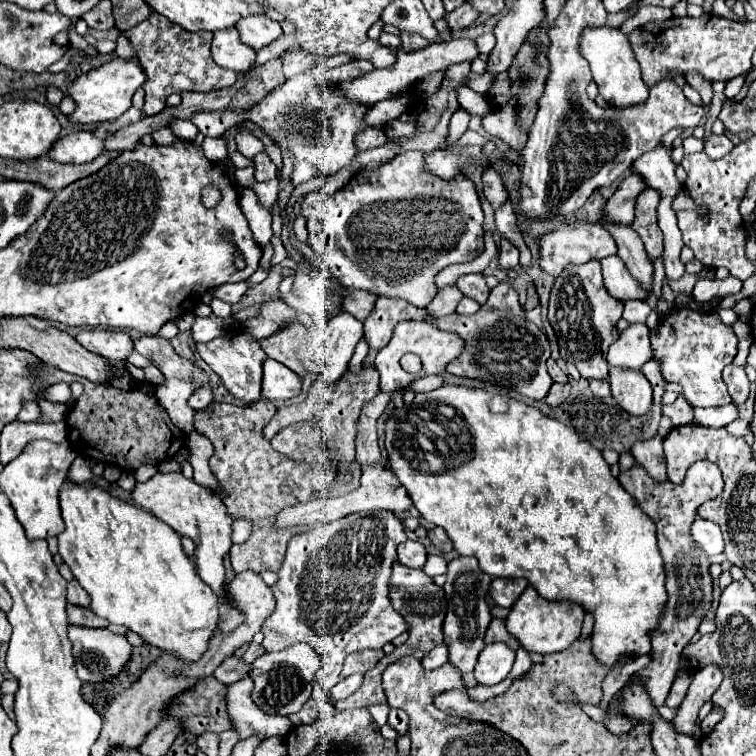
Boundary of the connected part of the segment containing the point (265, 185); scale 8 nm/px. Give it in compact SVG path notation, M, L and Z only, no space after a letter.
M269 180L269 182L255 182L253 184L247 184L255 190L257 194L257 200L263 208L267 208L269 212L277 206L277 194L279 194L279 186L277 186L277 180Z

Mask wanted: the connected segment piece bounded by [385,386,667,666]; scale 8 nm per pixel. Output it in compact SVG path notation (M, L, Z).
M441 386L437 390L417 394L411 406L403 406L397 410L397 416L387 420L385 424L385 450L389 452L391 460L391 470L403 482L407 492L411 494L411 500L419 514L435 524L441 526L449 538L453 540L455 550L459 556L473 556L479 560L479 568L497 578L527 578L529 584L539 592L549 602L561 602L569 600L579 606L583 606L585 612L591 612L595 616L595 628L593 628L593 652L595 658L603 666L613 666L619 662L621 656L633 656L633 654L649 654L651 650L651 632L657 630L659 618L663 614L663 606L667 604L667 592L665 592L665 570L663 570L663 558L657 548L657 534L655 534L655 524L647 514L639 510L639 504L631 494L619 484L617 478L611 476L609 464L603 460L601 452L591 446L587 440L581 440L579 434L557 422L551 416L545 416L539 412L535 406L529 406L519 400L509 400L505 412L493 412L489 408L491 394L481 388L465 388L465 386Z

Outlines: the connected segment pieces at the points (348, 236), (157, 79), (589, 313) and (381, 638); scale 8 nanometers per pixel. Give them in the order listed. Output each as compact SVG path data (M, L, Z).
M403 152L377 170L361 170L335 194L309 192L301 200L301 216L307 220L309 246L319 254L345 288L365 290L375 296L403 298L425 308L437 294L435 276L451 264L469 262L483 252L483 210L475 184L463 174L455 180L435 178L425 172L425 154Z
M151 14L139 26L125 32L133 48L139 54L139 62L147 74L143 84L147 96L143 104L143 114L151 116L165 108L167 98L175 92L213 92L229 88L237 82L237 74L225 68L219 68L211 58L211 40L213 32L187 32L181 26L169 22L161 14Z
M597 260L583 266L569 266L561 276L555 278L547 318L557 334L561 358L573 362L579 374L587 380L605 380L609 376L609 364L605 354L607 348L619 338L619 330L615 328L615 324L623 312L623 306L615 304L621 302L607 294L601 278L601 264Z
M379 510L369 518L353 520L353 516L347 516L329 526L293 536L285 554L285 562L279 570L279 580L273 586L277 608L261 628L265 632L263 648L267 652L277 652L297 642L309 644L321 656L321 666L315 674L315 680L323 690L331 690L339 682L341 664L347 654L365 648L383 648L383 644L407 632L407 622L393 610L387 596L391 566L397 560L395 548L405 540L407 534L401 520L387 510Z

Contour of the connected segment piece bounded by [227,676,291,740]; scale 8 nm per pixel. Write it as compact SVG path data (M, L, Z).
M247 676L229 686L227 702L233 730L239 734L239 740L247 740L249 736L259 736L259 740L267 740L275 734L287 734L291 728L291 720L283 716L267 716L251 702L253 680Z

